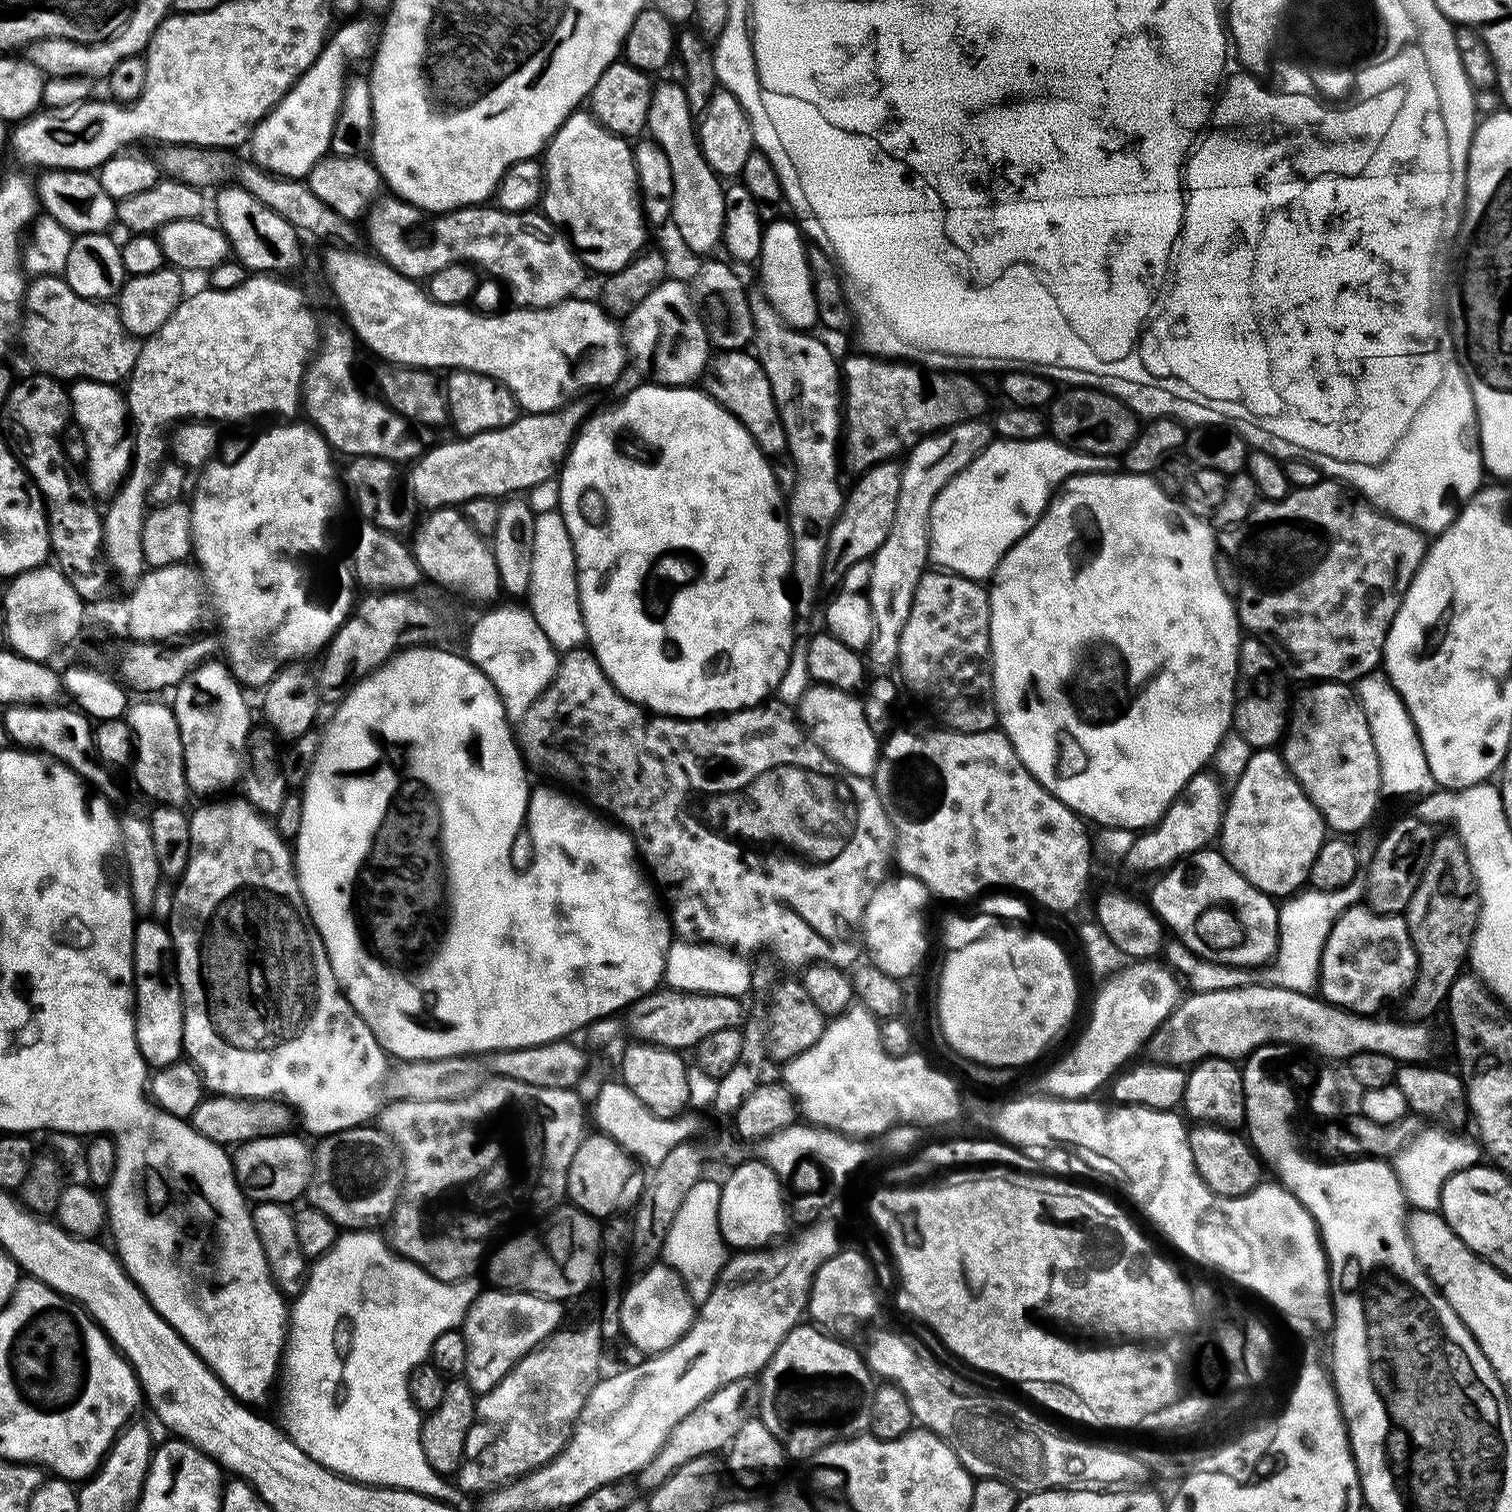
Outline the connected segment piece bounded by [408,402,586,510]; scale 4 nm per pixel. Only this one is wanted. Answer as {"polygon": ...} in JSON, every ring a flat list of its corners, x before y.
{"polygon":[[577,402,557,408,554,412,530,412,517,415,514,422,505,428,479,432,473,436,460,436,445,444,436,444,432,449,421,451,408,472,408,488,412,496,425,510,462,506,466,501,483,496,508,498,513,494,524,494,527,488,536,488,557,475,565,456,576,438,576,433,585,419,586,411]]}

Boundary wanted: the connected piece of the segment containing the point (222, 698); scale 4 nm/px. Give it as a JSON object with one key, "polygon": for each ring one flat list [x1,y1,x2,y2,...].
{"polygon":[[220,658,202,661,174,689,176,697,170,700,170,707,178,722,184,746,184,769,193,793,223,793,220,791,230,787,236,779,239,781,245,771,250,723,243,691,231,667]]}

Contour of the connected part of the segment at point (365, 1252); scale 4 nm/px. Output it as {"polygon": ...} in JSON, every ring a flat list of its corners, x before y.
{"polygon":[[376,1230,341,1231,336,1237,335,1246,324,1255,315,1257,314,1263,309,1267,304,1289,301,1290,299,1296,295,1297,290,1308,288,1334,282,1357,282,1384,284,1380,284,1392,288,1395,288,1401,284,1404,282,1428,305,1454,314,1458,314,1462,318,1462,324,1468,329,1468,337,1476,346,1476,358,1484,382,1488,402,1488,405,1492,417,1492,423,1496,429,1496,431,1500,443,1500,446,1504,456,1506,462,1499,460,1489,455,1483,448,1481,447,1484,444,1481,447,1479,441,1473,434,1471,426,1462,426,1454,422,1454,422,1442,420,1441,422,1416,412,1405,412,1399,408,1393,408,1375,419,1364,425,1363,431,1357,434,1338,438,1338,438,1334,453,1331,461,1323,464,1313,468,1311,472,1299,481,1291,482,1285,476,1281,476,1278,457,1280,454,1284,447,1284,445,1280,434,1278,420,1265,404,1259,403,1256,393,1251,385,1237,384,1240,376,1233]]}

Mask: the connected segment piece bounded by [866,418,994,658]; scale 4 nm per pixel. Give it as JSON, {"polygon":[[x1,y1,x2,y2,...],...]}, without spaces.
{"polygon":[[982,418,960,421,918,441,908,450,901,463,894,522,891,523,885,542,871,557,870,576,866,578,866,595,875,622,873,643,883,646,890,658,896,656,902,627,906,624,913,604,914,590,930,558,929,522,933,502,948,481,964,467,970,466,970,462,974,462,982,451,987,450,993,440,994,433,989,421]]}

